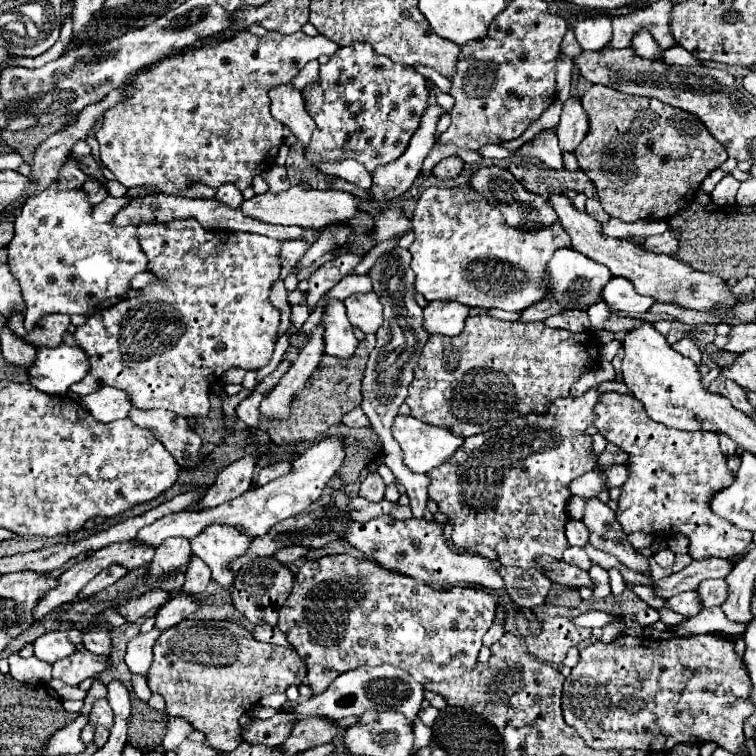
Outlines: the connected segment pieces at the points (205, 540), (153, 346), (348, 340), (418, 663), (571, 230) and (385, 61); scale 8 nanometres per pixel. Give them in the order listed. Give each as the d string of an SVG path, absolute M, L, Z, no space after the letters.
M213 525L191 541L191 551L209 565L211 579L217 585L233 591L235 571L231 569L231 563L247 553L249 543L251 539L241 535L237 529L229 525Z
M193 217L171 223L139 223L137 235L149 259L149 269L163 281L147 285L137 297L121 299L113 307L97 311L85 325L77 327L75 341L87 351L93 371L70 390L85 396L108 385L127 391L131 403L139 409L167 409L181 417L207 417L209 385L217 379L217 371L229 367L257 371L271 361L281 315L269 301L269 289L281 271L277 261L279 241L255 233L207 231Z
M327 299L323 307L323 339L325 339L325 353L337 355L347 359L353 355L357 347L357 339L353 335L353 327L347 319L345 303L339 299Z
M327 555L327 557L319 557L319 559L309 559L305 561L305 565L299 567L299 571L295 573L295 585L293 585L293 591L289 595L289 599L285 601L285 607L281 607L279 611L279 623L277 627L287 635L287 641L293 645L293 649L299 653L299 657L305 661L307 665L307 679L309 679L309 685L313 689L315 695L319 695L321 691L325 691L325 687L329 687L329 683L349 671L349 669L355 669L359 665L393 665L397 669L403 669L403 671L409 671L413 675L413 679L417 679L419 683L439 683L439 681L445 681L445 679L451 679L455 675L461 675L465 671L471 671L475 665L477 665L477 657L479 657L479 649L483 645L483 635L487 633L487 629L491 627L495 619L495 601L493 601L493 595L483 589L483 587L449 587L449 589L435 589L427 583L421 583L421 581L415 581L413 577L407 577L407 575L401 575L397 571L391 571L387 567L381 567L379 563L373 563L369 559L357 559L357 557L351 557L351 555Z
M551 193L549 203L559 215L563 229L569 233L571 247L581 251L589 259L607 265L609 271L613 271L613 275L629 279L639 295L653 297L657 303L675 303L683 309L695 309L695 311L711 311L715 307L735 307L737 303L747 303L755 299L755 293L737 297L733 295L733 287L727 285L727 281L723 281L719 275L697 271L685 261L665 255L665 253L645 251L645 247L633 239L605 237L601 233L601 223L595 221L585 211L577 211L573 201L565 193Z
M353 43L341 47L337 55L329 59L329 63L321 65L319 81L305 87L303 91L305 109L315 119L317 129L313 131L311 143L305 151L307 163L315 165L319 161L341 161L355 159L371 173L379 165L387 165L395 161L407 149L409 137L419 127L421 111L427 107L429 91L425 87L423 75L419 75L413 67L391 61L385 55L379 55L369 43Z

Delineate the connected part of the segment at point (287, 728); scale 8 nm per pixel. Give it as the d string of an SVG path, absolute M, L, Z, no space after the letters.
M287 709L277 711L271 719L265 719L265 721L253 719L253 723L247 729L243 729L243 741L279 745L289 737L297 721L299 721L297 715L295 713L291 715Z

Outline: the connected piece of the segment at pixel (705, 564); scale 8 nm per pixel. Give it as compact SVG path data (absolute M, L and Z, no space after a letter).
M717 557L699 559L699 561L693 559L683 571L673 573L661 581L655 581L655 593L669 599L689 589L695 591L695 587L699 587L701 581L709 577L727 577L733 571L733 567L735 567L735 561L729 561L729 559L717 559Z

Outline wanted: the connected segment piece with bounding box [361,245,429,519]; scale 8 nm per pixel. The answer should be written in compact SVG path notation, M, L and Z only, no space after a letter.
M397 245L393 251L381 255L377 259L377 263L369 271L369 277L373 281L373 291L379 295L379 299L381 299L381 303L385 307L385 311L383 311L385 313L385 323L377 331L377 345L371 351L365 373L363 373L363 387L361 387L363 403L361 403L361 409L371 419L373 431L379 435L379 439L383 443L385 465L393 471L393 475L407 489L407 495L411 499L413 517L421 519L425 509L427 509L427 501L429 501L429 495L427 495L429 479L425 475L419 475L419 473L411 471L403 463L403 451L401 451L399 443L391 435L393 419L397 417L399 405L407 397L407 389L409 389L409 385L413 381L413 369L415 369L415 365L417 365L417 361L421 357L421 351L425 347L425 339L429 337L429 333L425 333L423 327L421 327L423 309L413 299L413 295L415 295L415 289L413 289L415 275L413 275L413 271L409 267L409 261L411 261L409 251L401 249Z

